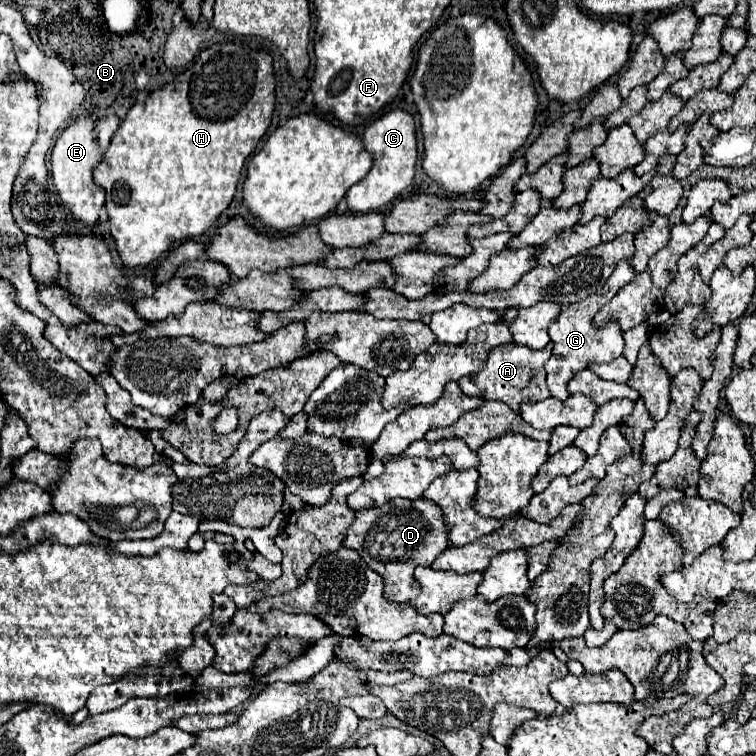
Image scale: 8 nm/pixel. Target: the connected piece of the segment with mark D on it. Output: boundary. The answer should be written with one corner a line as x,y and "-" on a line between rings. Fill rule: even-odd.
395,498
377,508
357,510
355,522
347,528
341,546
357,550
367,566
383,578
385,594
391,602
409,602
409,598
419,594
417,582
413,580
415,566
429,566
441,552
447,550
449,542
445,520
435,502
425,498
413,502

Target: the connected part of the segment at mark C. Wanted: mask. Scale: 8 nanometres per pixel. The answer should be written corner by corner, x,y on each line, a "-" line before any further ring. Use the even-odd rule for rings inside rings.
395,108
385,116
377,118
371,126
367,126
363,144
367,152
373,154
373,168
369,174
353,184
347,192
347,206
353,212
371,212
379,210
393,202
415,178
415,164
417,164
417,136
415,136
415,120
409,112

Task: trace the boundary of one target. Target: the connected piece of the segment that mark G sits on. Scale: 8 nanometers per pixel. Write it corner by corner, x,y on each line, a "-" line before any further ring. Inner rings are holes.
627,260
619,262
613,270
613,274
607,278
605,286
585,298
583,302
575,302
567,308
561,308
559,316
555,318
555,322
549,326
549,336
553,342
553,356
545,362
545,372
547,372
547,384
551,390
551,396
557,400
567,400
571,394
567,390
567,382
583,368
587,368
589,364
603,364
603,362
611,362
615,358
621,356
623,352
623,332
619,330
619,326
615,322
609,322
603,328
593,328
593,316
597,314
597,310
601,310
617,292
619,288
623,288
625,284
629,284
635,278
631,266
627,264

